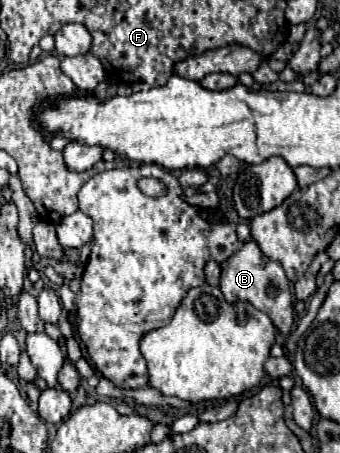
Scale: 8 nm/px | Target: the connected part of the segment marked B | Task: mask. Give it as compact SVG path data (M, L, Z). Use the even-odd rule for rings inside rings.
M254 240L242 244L242 248L228 260L228 264L222 268L222 280L220 280L220 290L224 298L230 304L236 302L250 302L254 308L260 312L268 314L274 326L282 336L290 336L292 326L294 326L294 306L292 306L292 290L290 290L290 280L284 274L284 268L280 262L270 262L266 258L258 244Z

